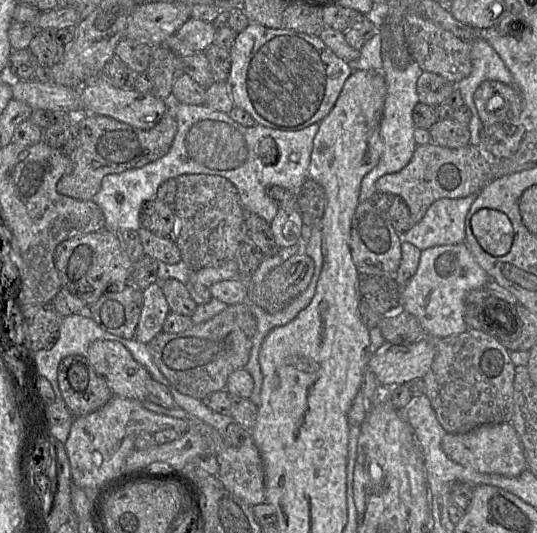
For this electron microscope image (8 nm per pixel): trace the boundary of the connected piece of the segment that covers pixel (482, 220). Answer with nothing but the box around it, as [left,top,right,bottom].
[471,208,514,256]

